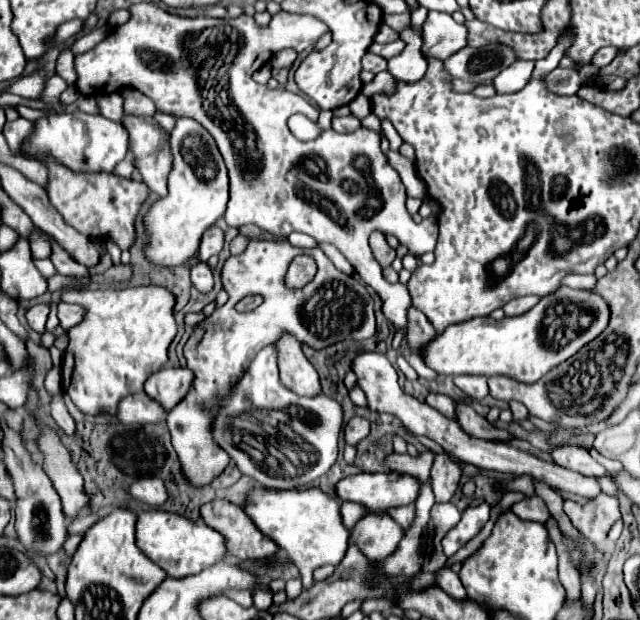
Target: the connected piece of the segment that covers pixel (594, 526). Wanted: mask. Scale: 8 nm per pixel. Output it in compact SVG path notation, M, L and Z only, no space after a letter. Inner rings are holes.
M604 492L586 504L566 500L564 510L572 524L594 544L602 542L608 530L620 520L619 501Z

